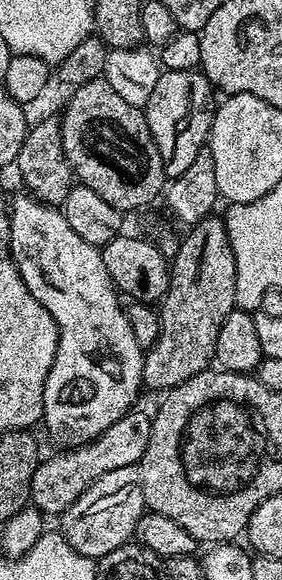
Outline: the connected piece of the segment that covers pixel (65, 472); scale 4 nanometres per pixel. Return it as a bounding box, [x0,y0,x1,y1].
[30,411,152,515]

